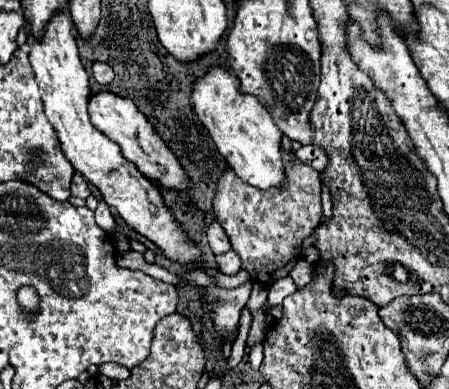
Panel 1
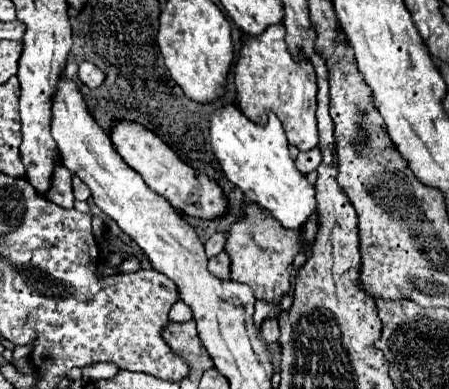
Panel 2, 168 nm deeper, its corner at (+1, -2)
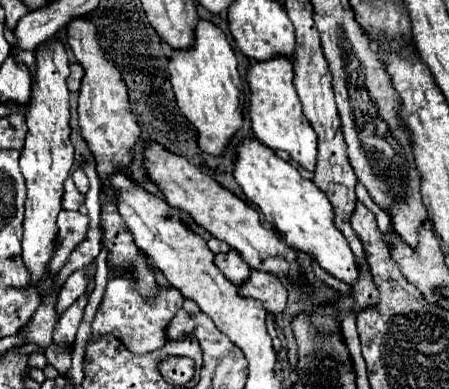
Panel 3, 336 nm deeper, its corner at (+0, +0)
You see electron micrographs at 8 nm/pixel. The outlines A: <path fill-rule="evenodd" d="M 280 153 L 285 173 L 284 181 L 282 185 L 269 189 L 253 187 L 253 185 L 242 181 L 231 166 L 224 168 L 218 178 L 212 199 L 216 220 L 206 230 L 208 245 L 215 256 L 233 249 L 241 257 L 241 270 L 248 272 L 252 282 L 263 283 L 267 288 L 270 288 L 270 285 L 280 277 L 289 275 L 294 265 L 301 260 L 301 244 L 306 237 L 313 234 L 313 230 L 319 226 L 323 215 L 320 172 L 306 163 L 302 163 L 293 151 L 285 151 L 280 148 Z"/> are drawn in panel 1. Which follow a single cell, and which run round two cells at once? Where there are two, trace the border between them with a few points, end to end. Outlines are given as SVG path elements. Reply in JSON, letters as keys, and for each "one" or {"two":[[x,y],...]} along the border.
{"A":{"two":[[216,219],[226,233],[231,248]]}}

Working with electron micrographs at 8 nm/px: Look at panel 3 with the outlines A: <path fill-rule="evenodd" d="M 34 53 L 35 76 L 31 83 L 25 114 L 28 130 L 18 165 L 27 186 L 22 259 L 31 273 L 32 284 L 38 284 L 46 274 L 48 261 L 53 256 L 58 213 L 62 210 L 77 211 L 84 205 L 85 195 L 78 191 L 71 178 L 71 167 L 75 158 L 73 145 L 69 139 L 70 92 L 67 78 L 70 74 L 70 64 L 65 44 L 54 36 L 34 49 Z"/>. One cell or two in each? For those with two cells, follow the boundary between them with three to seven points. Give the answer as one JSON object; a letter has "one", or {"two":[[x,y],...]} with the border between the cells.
{"A":{"two":[[70,177],[63,183],[60,203],[62,209]]}}

